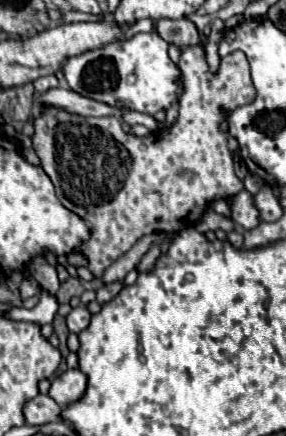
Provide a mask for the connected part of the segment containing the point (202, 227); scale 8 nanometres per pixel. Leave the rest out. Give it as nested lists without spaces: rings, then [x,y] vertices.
[[[209,209],[209,211],[205,213],[205,217],[203,217],[203,221],[197,225],[197,229],[199,229],[201,233],[205,233],[205,231],[215,231],[215,229],[223,229],[225,233],[229,233],[229,231],[235,229],[235,223],[233,223],[229,217],[217,215],[213,209]]]

